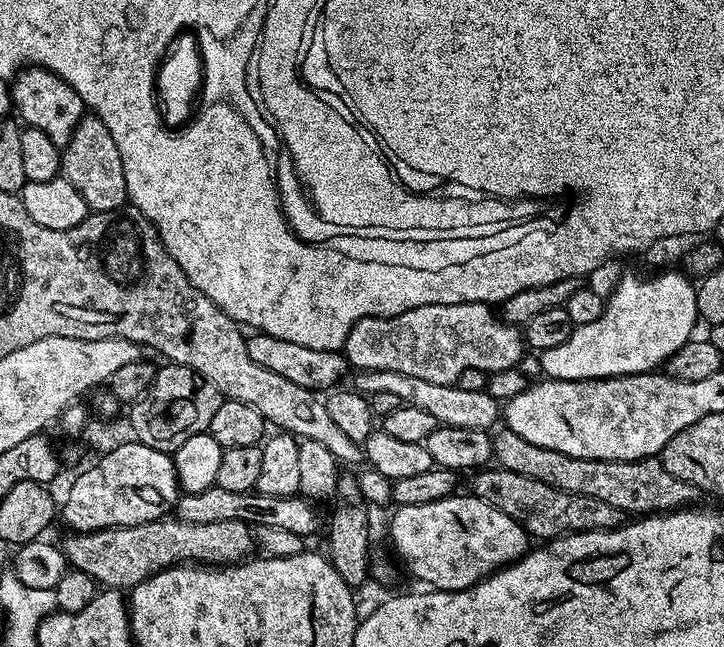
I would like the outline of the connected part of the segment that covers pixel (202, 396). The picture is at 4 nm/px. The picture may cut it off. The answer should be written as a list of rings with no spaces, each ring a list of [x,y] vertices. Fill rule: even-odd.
[[[168,362],[163,366],[157,367],[152,384],[131,405],[128,424],[136,435],[133,436],[135,443],[174,454],[186,438],[194,438],[194,434],[208,431],[222,397],[209,380],[202,378],[202,374],[181,364]]]

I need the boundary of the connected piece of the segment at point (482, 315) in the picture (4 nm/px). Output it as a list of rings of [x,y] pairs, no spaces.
[[[478,302],[461,304],[435,304],[418,306],[397,316],[367,316],[352,327],[343,346],[344,359],[356,370],[390,370],[394,374],[411,374],[414,378],[426,378],[426,382],[456,384],[466,370],[482,370],[486,374],[517,367],[526,354],[521,329],[507,324],[494,313],[493,305]]]

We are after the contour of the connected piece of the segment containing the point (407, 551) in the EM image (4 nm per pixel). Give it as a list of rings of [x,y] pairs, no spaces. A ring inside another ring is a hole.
[[[453,494],[438,502],[422,502],[422,506],[399,506],[388,524],[388,536],[396,551],[395,559],[408,567],[408,572],[414,579],[424,583],[421,585],[432,590],[467,592],[478,581],[485,580],[507,564],[519,560],[530,548],[528,533],[518,522],[514,522],[514,518],[510,518],[510,514],[502,514],[502,510],[490,506],[490,502],[471,494],[460,495]]]

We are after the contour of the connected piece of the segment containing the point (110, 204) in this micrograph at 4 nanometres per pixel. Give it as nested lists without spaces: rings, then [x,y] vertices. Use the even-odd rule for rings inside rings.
[[[86,114],[72,132],[70,142],[63,145],[60,154],[60,171],[65,180],[86,198],[92,212],[114,212],[123,209],[130,197],[126,186],[126,174],[122,170],[122,158],[118,146],[114,146],[114,137],[106,130],[106,122],[94,114]]]

